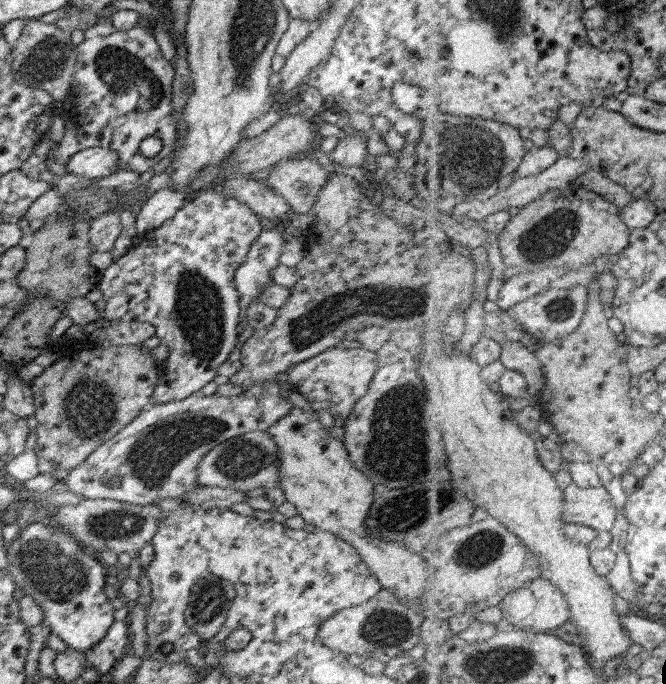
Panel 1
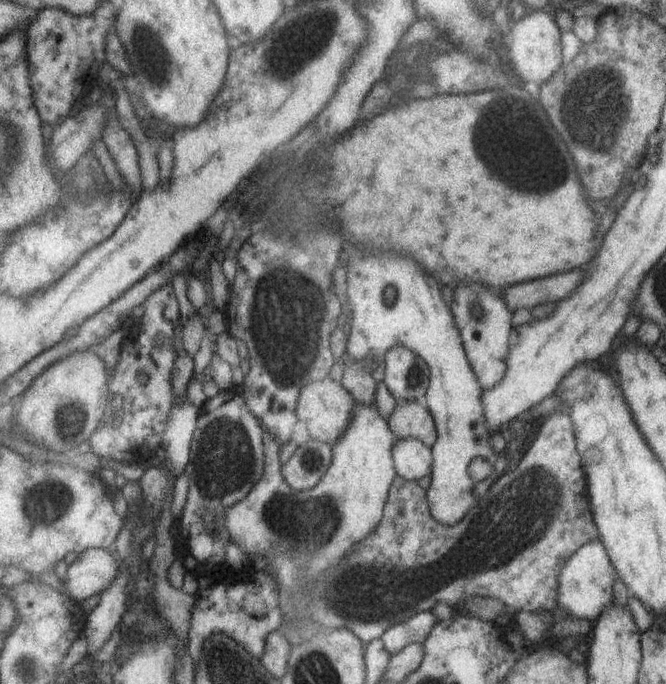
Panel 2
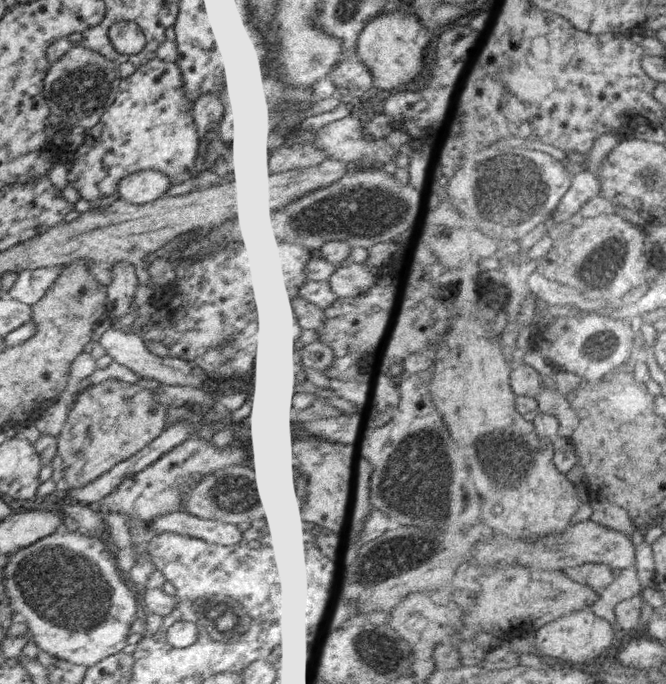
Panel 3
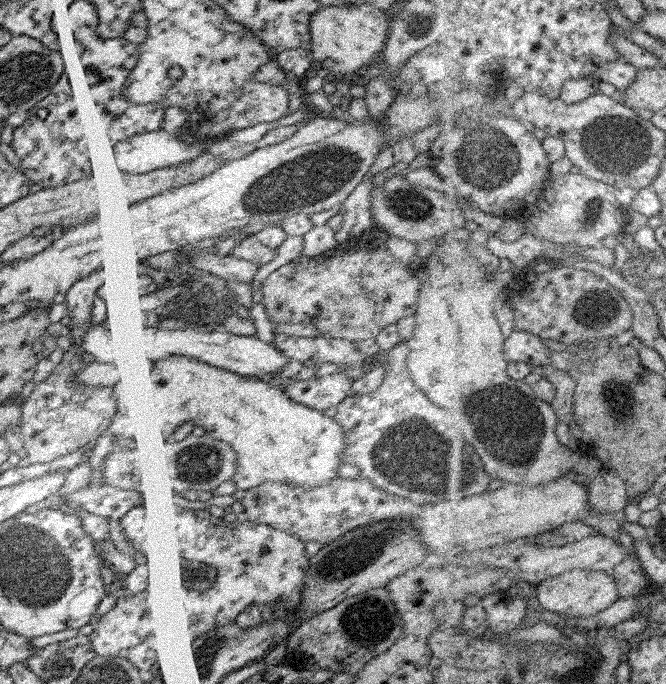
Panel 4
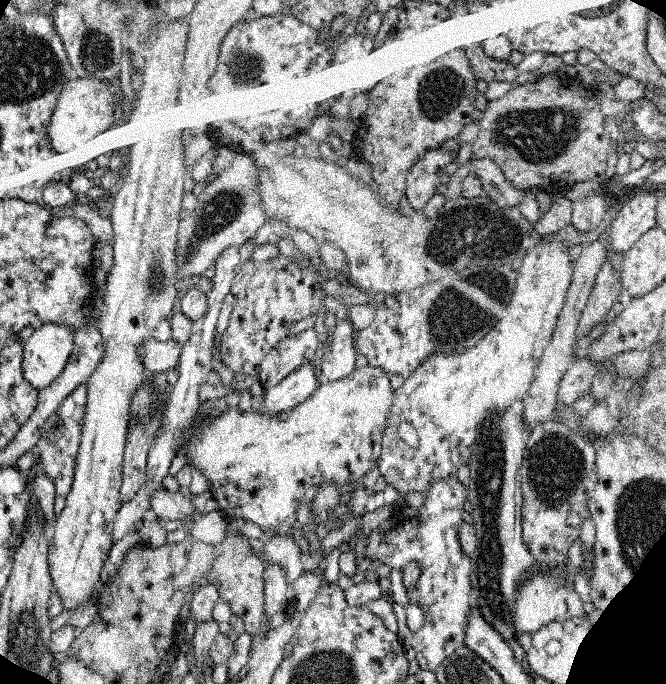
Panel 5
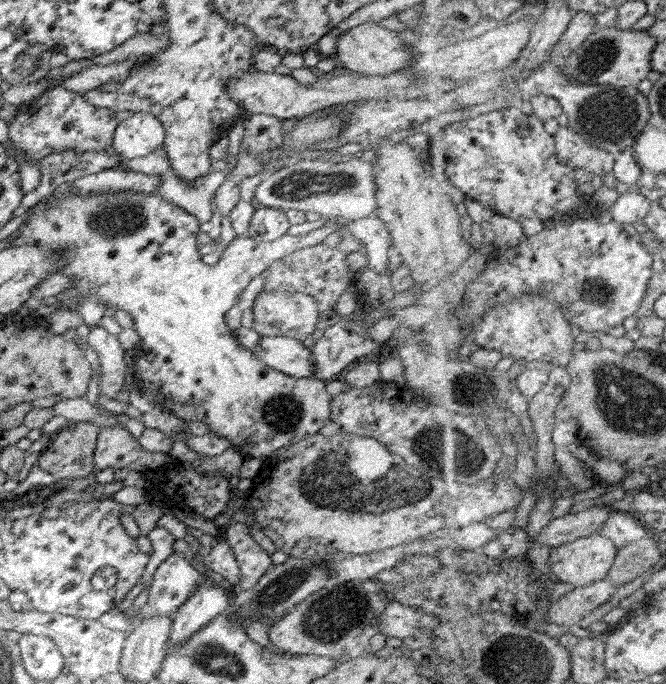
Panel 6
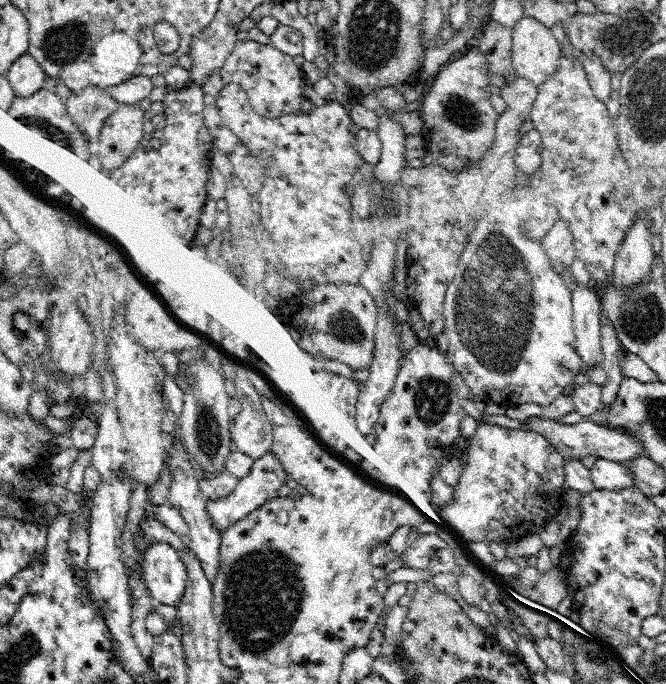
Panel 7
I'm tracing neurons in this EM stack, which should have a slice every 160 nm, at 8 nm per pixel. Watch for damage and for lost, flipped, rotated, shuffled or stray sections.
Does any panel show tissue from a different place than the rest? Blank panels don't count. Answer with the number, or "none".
2

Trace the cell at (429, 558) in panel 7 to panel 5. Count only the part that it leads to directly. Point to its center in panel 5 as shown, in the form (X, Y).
(168, 505)

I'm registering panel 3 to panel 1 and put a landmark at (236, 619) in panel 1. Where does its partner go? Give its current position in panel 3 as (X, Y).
(262, 653)

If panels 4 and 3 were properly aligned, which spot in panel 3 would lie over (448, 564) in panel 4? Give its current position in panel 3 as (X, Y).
(445, 598)

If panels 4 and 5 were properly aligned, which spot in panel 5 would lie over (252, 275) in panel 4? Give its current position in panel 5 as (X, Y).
(209, 360)

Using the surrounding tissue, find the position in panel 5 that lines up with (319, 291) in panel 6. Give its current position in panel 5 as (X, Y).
(279, 317)

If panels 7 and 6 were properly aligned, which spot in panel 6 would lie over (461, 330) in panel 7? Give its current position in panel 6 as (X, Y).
(336, 448)

